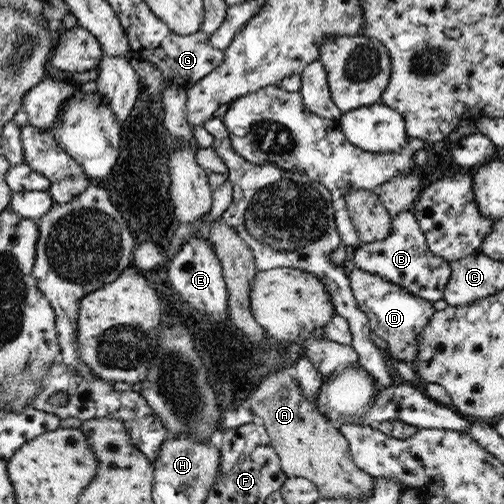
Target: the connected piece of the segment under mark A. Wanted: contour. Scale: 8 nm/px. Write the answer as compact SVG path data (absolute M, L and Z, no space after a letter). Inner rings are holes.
M286 365L264 376L258 386L250 393L245 401L245 405L253 412L257 420L263 423L264 428L268 431L272 448L280 457L281 469L287 477L302 477L310 479L320 490L322 498L332 497L360 497L368 496L373 493L373 475L363 471L353 461L352 449L349 441L342 434L338 425L328 419L324 413L316 406L316 403L310 402L302 394L301 386L293 374L292 366Z

